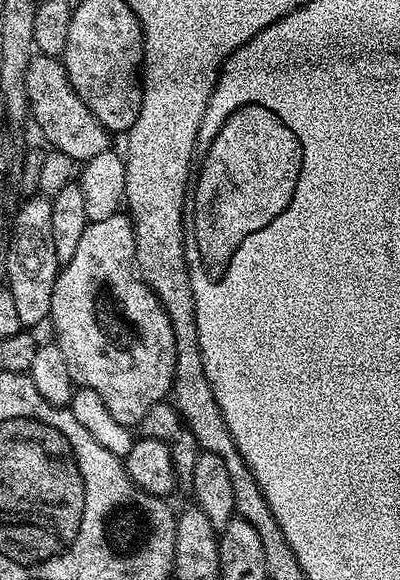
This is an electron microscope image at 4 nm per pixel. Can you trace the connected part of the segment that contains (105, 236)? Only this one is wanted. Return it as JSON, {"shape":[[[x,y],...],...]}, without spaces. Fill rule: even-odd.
{"shape":[[[123,212],[110,215],[110,219],[89,221],[82,240],[74,251],[74,259],[66,263],[56,275],[52,296],[50,326],[56,332],[54,344],[66,359],[73,386],[98,391],[110,415],[118,423],[139,426],[142,415],[171,394],[176,359],[176,340],[170,315],[156,293],[149,287],[136,268],[136,240],[132,218]]]}

